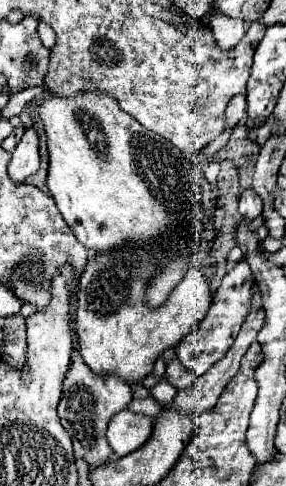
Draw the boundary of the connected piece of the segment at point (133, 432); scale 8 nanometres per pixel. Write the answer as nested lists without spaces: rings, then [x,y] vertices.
[[[121,411],[115,415],[107,429],[107,441],[117,457],[129,455],[131,451],[139,449],[153,431],[153,417],[139,415],[133,411]]]

